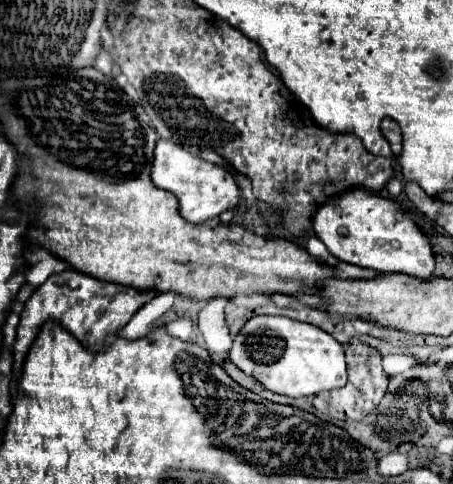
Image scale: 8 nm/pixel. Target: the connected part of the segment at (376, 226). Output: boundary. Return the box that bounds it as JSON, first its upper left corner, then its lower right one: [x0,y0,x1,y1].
[312,188,434,278]

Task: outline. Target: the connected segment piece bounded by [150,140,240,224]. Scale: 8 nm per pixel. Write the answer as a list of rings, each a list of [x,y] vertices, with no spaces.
[[[172,140],[156,142],[150,178],[158,188],[168,190],[178,198],[180,216],[192,224],[206,222],[206,220],[218,216],[220,212],[234,208],[240,200],[238,186],[236,186],[232,174],[224,166],[210,164],[198,156],[192,156],[178,142],[172,142]]]

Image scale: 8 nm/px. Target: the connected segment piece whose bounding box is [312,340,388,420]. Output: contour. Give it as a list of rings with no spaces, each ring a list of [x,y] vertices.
[[[352,340],[346,346],[346,364],[348,364],[348,382],[342,388],[328,390],[322,394],[316,394],[312,398],[312,406],[334,420],[362,420],[370,412],[376,410],[384,394],[388,392],[388,376],[382,368],[382,356],[376,348],[362,344],[358,340]]]

